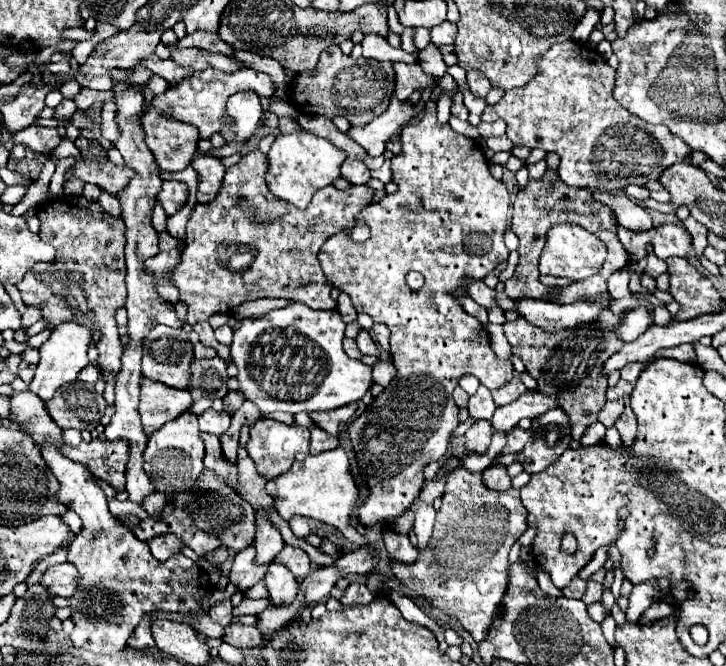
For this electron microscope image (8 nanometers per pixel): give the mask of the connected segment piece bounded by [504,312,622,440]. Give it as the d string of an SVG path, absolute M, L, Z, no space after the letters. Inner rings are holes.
M604 312L592 324L560 330L556 334L540 330L526 318L504 324L504 334L512 346L512 352L522 358L526 370L538 380L538 390L544 394L556 394L558 406L568 412L574 440L580 440L586 428L598 422L598 412L606 402L608 384L602 374L602 364L608 356L622 348L622 340L618 340L614 334L618 322L618 316L614 316L612 312Z

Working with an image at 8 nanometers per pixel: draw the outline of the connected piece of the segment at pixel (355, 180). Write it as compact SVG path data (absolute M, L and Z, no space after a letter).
M346 158L342 164L342 178L346 178L350 184L366 184L370 180L370 170L362 160Z

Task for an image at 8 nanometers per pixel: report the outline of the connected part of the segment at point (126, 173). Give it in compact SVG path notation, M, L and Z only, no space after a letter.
M80 162L74 166L74 176L84 182L92 182L108 192L120 192L128 186L128 180L134 172L132 168L118 168L112 162Z

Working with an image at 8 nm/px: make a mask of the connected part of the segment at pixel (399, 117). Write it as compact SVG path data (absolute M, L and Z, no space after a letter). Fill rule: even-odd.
M392 96L390 106L384 114L376 116L364 128L350 128L346 134L352 140L356 140L370 156L380 156L384 154L386 140L390 140L414 116L416 116L416 106L410 100L396 100L396 96Z

